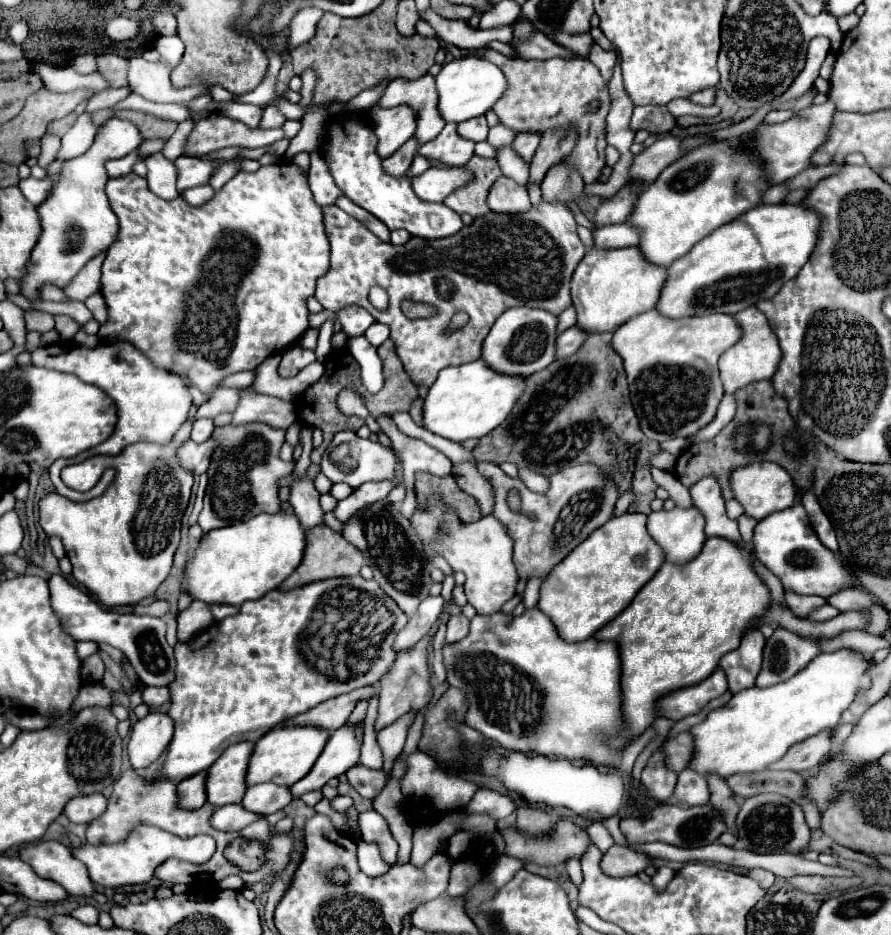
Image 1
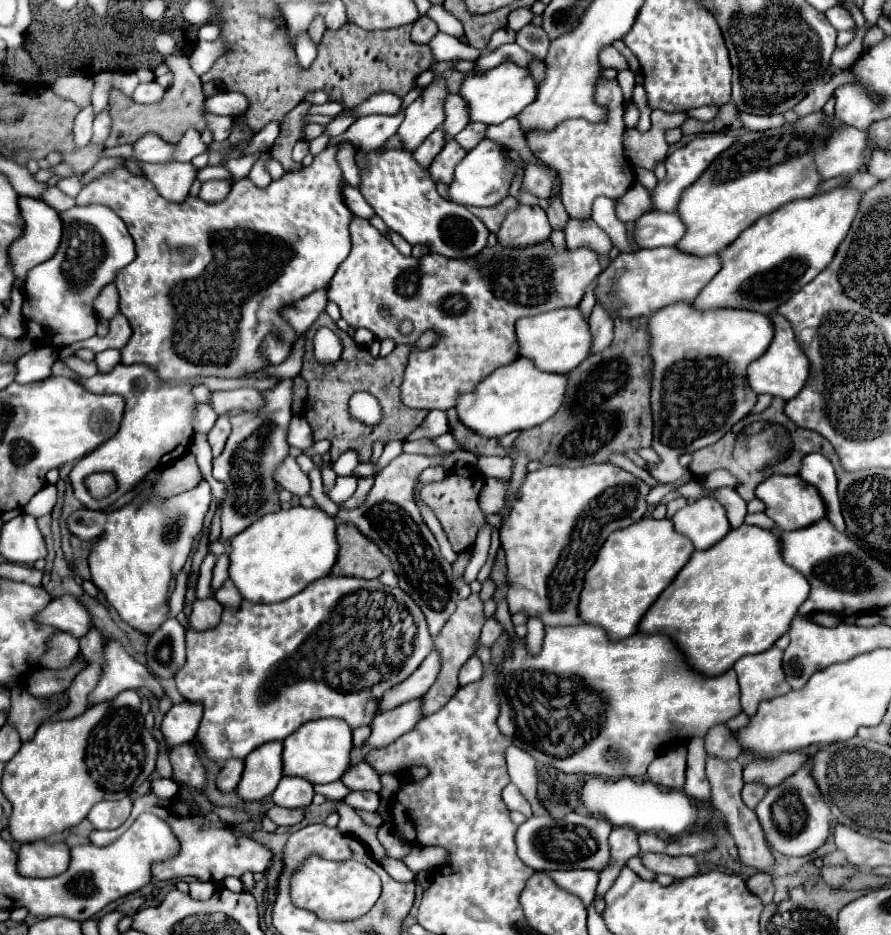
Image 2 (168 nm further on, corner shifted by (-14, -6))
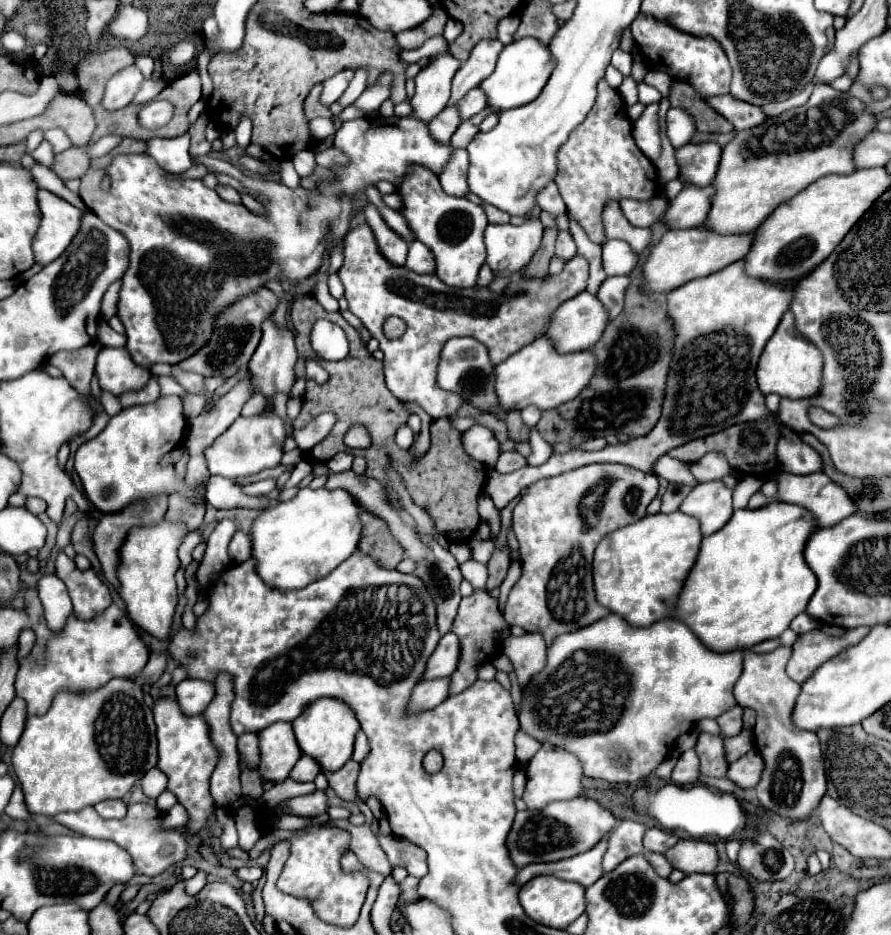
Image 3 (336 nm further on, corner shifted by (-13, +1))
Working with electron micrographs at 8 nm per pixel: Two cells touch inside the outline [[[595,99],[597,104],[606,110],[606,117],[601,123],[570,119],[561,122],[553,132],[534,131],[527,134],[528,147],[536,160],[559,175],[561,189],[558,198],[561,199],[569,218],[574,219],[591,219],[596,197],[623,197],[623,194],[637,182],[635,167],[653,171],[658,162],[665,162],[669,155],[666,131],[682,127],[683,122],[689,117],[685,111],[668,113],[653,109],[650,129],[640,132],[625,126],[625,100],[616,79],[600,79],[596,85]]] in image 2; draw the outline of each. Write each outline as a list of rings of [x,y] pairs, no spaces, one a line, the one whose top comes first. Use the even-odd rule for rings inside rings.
[[[600,79],[596,85],[595,99],[597,104],[606,110],[606,117],[601,123],[570,119],[561,122],[553,132],[534,131],[527,134],[528,147],[536,160],[559,175],[561,189],[558,198],[561,199],[569,218],[574,219],[591,219],[596,197],[621,198],[637,182],[635,167],[625,158],[625,100],[618,81]]]
[[[653,109],[651,112],[651,127],[648,131],[627,128],[623,136],[625,158],[633,167],[653,171],[658,162],[665,162],[669,155],[667,151],[666,131],[682,127],[689,116],[683,112],[668,113]]]

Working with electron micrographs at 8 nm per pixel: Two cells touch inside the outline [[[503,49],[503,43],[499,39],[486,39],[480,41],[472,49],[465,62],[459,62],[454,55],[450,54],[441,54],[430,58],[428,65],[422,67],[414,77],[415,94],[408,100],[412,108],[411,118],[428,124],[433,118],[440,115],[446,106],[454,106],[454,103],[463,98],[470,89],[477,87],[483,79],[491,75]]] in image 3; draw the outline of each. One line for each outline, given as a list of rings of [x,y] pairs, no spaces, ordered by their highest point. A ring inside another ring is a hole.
[[[499,39],[480,41],[472,49],[467,61],[461,62],[461,67],[453,76],[448,106],[454,106],[454,103],[463,98],[470,89],[477,87],[483,79],[491,75],[503,49],[503,43]]]
[[[441,54],[430,58],[428,65],[414,77],[415,94],[409,99],[411,118],[428,124],[448,106],[452,80],[461,62],[454,55]]]

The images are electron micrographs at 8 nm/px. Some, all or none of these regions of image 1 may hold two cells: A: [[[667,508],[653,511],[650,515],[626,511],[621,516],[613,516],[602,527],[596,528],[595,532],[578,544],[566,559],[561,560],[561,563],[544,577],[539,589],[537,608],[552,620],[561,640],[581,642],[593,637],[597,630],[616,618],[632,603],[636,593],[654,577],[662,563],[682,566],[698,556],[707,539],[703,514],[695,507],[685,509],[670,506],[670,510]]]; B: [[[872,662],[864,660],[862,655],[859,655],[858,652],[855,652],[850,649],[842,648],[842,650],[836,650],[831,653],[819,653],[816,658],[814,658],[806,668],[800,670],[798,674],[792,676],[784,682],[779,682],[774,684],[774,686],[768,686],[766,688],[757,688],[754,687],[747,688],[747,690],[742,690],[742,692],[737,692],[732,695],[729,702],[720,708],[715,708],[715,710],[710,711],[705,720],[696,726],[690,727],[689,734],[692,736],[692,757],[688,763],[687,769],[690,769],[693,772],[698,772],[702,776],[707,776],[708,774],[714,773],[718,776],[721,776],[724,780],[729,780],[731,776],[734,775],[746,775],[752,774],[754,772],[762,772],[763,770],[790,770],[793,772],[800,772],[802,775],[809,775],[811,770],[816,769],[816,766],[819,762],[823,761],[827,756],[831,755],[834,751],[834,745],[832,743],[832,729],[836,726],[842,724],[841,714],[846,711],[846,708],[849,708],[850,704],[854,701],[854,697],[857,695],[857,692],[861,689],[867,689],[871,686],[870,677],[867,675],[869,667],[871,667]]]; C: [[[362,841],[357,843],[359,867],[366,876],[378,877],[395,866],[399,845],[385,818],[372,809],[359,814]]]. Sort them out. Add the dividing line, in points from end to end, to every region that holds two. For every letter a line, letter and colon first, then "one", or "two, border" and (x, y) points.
A: two, border (647, 515), (646, 531), (660, 548), (665, 562)
B: two, border (831, 729), (825, 728), (808, 738), (798, 741), (779, 759), (774, 761), (769, 768)
C: two, border (362, 841), (373, 843), (378, 849), (380, 856), (391, 865)

